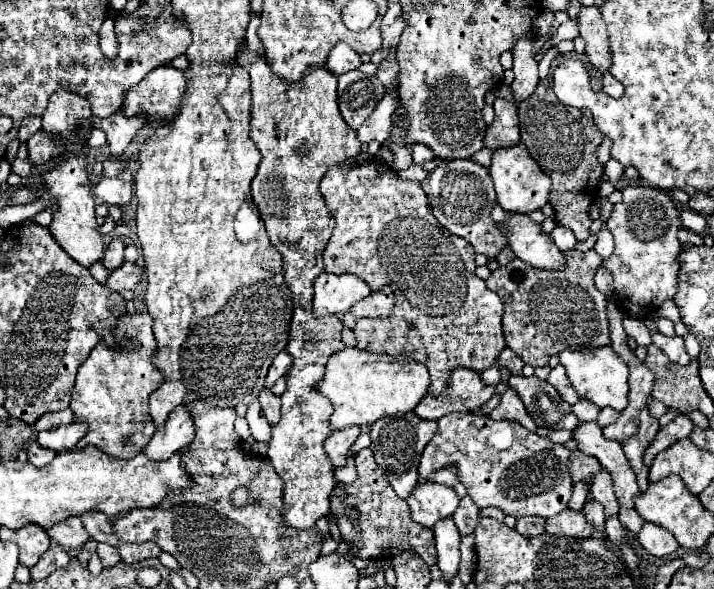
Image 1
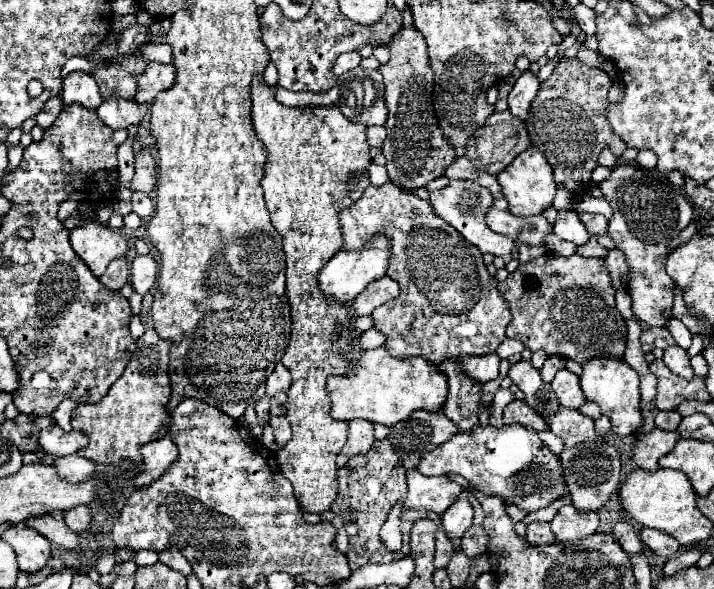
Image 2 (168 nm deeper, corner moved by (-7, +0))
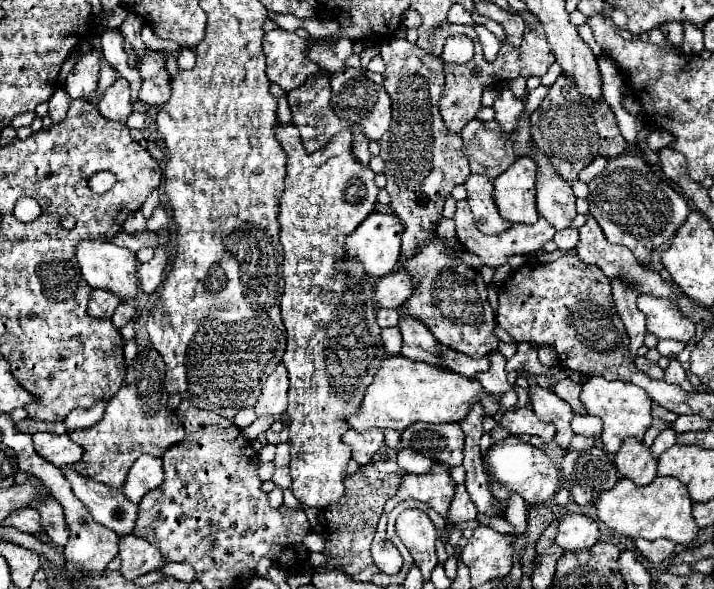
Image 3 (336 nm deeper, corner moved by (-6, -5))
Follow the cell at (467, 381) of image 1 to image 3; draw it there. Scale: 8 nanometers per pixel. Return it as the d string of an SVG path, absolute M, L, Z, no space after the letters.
M439 343L439 347L443 347L443 363L447 363L447 369L451 369L459 375L465 375L471 379L471 377L475 377L475 373L489 369L487 357L471 359L469 355L463 355L461 351L455 351L443 343Z

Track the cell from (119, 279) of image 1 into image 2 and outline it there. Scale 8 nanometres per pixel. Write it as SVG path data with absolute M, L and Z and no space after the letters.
M136 256L132 260L132 272L130 272L130 284L138 294L146 294L156 280L158 264L152 256Z

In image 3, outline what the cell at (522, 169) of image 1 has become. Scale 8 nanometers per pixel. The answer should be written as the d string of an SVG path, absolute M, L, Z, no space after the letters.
M519 157L493 181L493 199L505 221L535 223L539 219L535 209L535 177L535 161L529 157Z

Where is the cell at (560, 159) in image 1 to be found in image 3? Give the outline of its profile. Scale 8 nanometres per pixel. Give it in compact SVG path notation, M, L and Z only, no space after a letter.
M565 75L549 87L549 95L531 115L531 135L537 147L549 155L557 173L569 183L575 181L579 171L595 157L617 157L624 154L628 147L609 105L605 101L591 101L589 97L583 97L573 79L567 79Z

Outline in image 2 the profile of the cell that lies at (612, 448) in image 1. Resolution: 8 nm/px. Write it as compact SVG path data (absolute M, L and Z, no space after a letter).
M560 408L552 418L548 418L548 426L554 434L562 436L566 446L582 444L588 440L604 440L604 436L596 434L594 420L584 418L578 410Z

